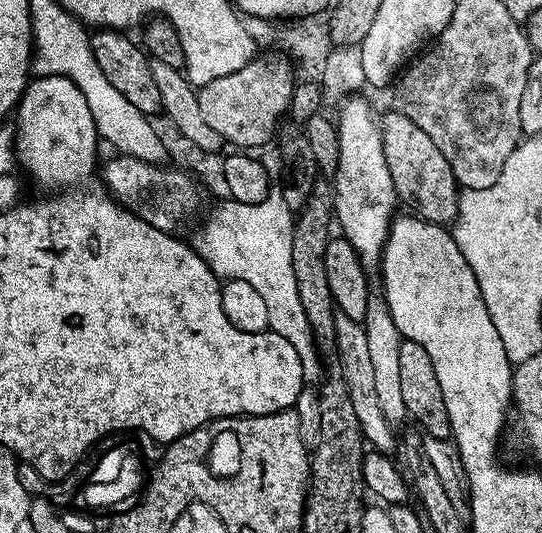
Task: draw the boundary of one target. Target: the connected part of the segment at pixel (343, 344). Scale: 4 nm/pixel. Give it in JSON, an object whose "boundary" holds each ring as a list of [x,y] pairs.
{"boundary":[[[341,313],[335,314],[334,321],[336,323],[336,358],[342,370],[344,385],[348,385],[348,397],[352,397],[352,410],[360,420],[363,440],[375,451],[393,452],[393,447],[394,450],[396,447],[396,431],[384,417],[384,409],[380,409],[366,328],[359,320]]]}

